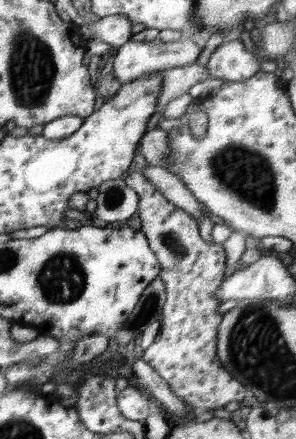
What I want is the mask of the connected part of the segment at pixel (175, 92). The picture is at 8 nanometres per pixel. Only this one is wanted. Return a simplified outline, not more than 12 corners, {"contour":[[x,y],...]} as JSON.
{"contour":[[207,65],[161,70],[155,114],[209,77]]}

